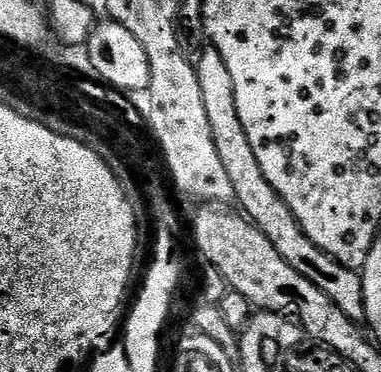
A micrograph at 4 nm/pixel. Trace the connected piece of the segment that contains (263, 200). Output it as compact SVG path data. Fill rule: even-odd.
M207 46L198 53L199 60L194 61L197 83L201 88L201 99L205 102L205 115L209 117L209 130L213 130L213 146L217 146L217 158L221 158L221 166L229 173L229 182L233 182L234 203L240 204L242 215L246 216L273 242L273 250L297 270L297 274L309 278L321 294L328 296L352 322L364 319L363 314L363 277L356 269L345 268L325 254L301 230L299 223L282 198L269 186L269 182L261 174L261 166L257 166L257 154L253 154L253 146L249 146L249 138L245 138L245 126L237 118L237 98L233 98L233 81L229 78L229 70L225 66L225 58L217 54L217 50Z

